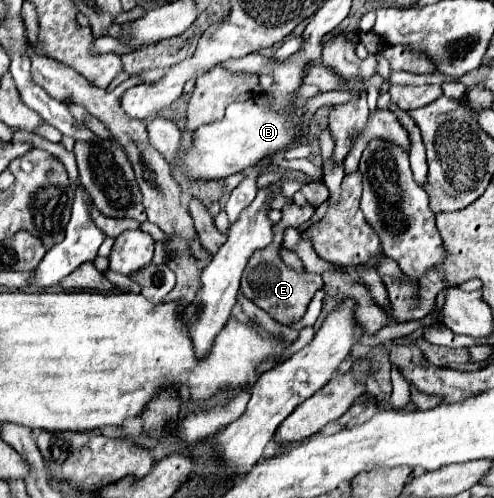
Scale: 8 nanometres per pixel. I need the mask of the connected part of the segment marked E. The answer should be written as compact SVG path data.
M307 177L304 181L286 180L282 183L281 193L289 200L283 208L283 218L279 224L273 226L273 232L275 232L275 238L273 242L263 248L263 250L257 250L253 256L249 259L247 268L243 272L240 288L243 290L243 294L255 302L259 308L263 308L271 318L275 318L277 322L283 322L283 324L293 324L297 320L303 318L303 314L307 312L307 306L313 298L313 294L323 288L323 280L319 274L311 274L311 272L295 272L293 268L289 268L281 258L279 258L279 246L283 246L283 234L287 228L299 228L303 222L307 222L315 208L311 206L297 206L293 201L294 194L301 189L301 187L309 182L313 181L310 177Z

